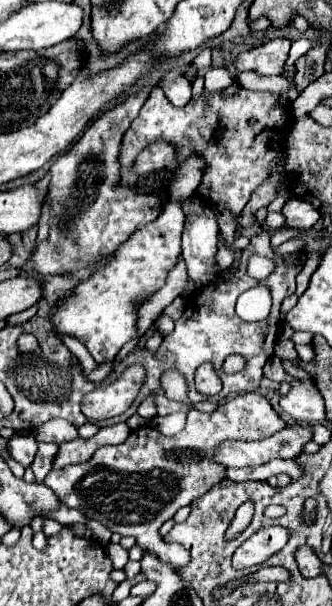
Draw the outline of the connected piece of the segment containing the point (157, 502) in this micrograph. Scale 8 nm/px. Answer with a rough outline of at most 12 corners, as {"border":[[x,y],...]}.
{"border":[[249,392],[143,426],[43,484],[175,566],[159,528],[223,480],[221,440],[285,428]]}

